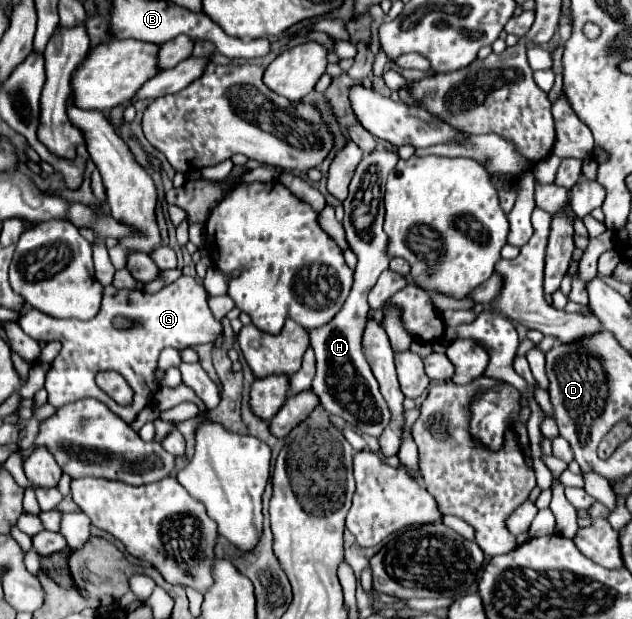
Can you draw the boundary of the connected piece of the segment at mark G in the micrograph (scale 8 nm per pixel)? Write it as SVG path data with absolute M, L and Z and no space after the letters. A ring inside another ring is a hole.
M182 275L178 281L158 293L146 293L138 289L116 289L108 285L102 293L102 307L98 315L90 321L56 319L32 308L26 315L20 316L18 323L23 331L35 340L50 342L58 339L62 343L58 357L50 363L50 369L46 373L48 401L56 409L78 399L94 397L106 403L126 423L134 423L144 405L148 405L158 393L154 369L162 349L186 349L200 343L210 343L216 341L216 335L222 331L222 325L214 319L208 307L204 287L196 283L194 277L186 275ZM116 315L126 317L132 327L116 329L112 323ZM100 371L116 371L126 379L126 383L134 391L134 399L130 405L118 405L96 385L96 375Z

